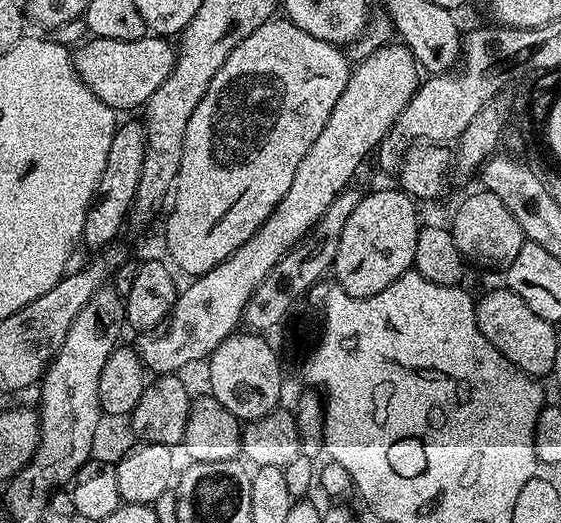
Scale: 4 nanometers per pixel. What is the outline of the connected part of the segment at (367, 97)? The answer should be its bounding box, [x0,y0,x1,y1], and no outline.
[140,43,420,373]

